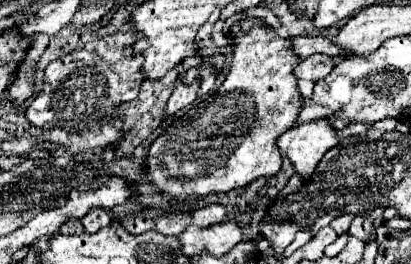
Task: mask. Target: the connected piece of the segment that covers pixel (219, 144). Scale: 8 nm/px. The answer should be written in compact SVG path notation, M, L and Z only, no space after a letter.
M246 18L246 20L241 20L235 22L232 30L231 36L233 39L238 39L240 44L234 46L234 52L232 52L232 64L230 64L230 70L226 74L226 80L224 84L218 88L218 92L214 92L212 96L204 98L202 104L194 106L188 110L188 114L180 116L178 120L174 120L174 124L154 140L154 144L150 146L150 152L148 152L148 160L146 160L146 172L148 172L148 180L150 184L158 186L162 190L162 194L166 198L174 198L174 200L184 200L186 196L206 196L206 194L212 194L212 192L228 192L228 190L234 190L234 188L240 188L240 186L248 186L250 182L254 182L258 176L274 176L278 174L280 166L282 166L282 158L280 158L280 150L278 150L278 136L286 130L290 130L298 118L298 112L302 108L302 94L298 90L298 78L294 76L294 68L300 64L300 58L294 54L294 44L290 38L282 38L278 36L276 32L272 32L270 28L264 26L264 22L260 18Z

